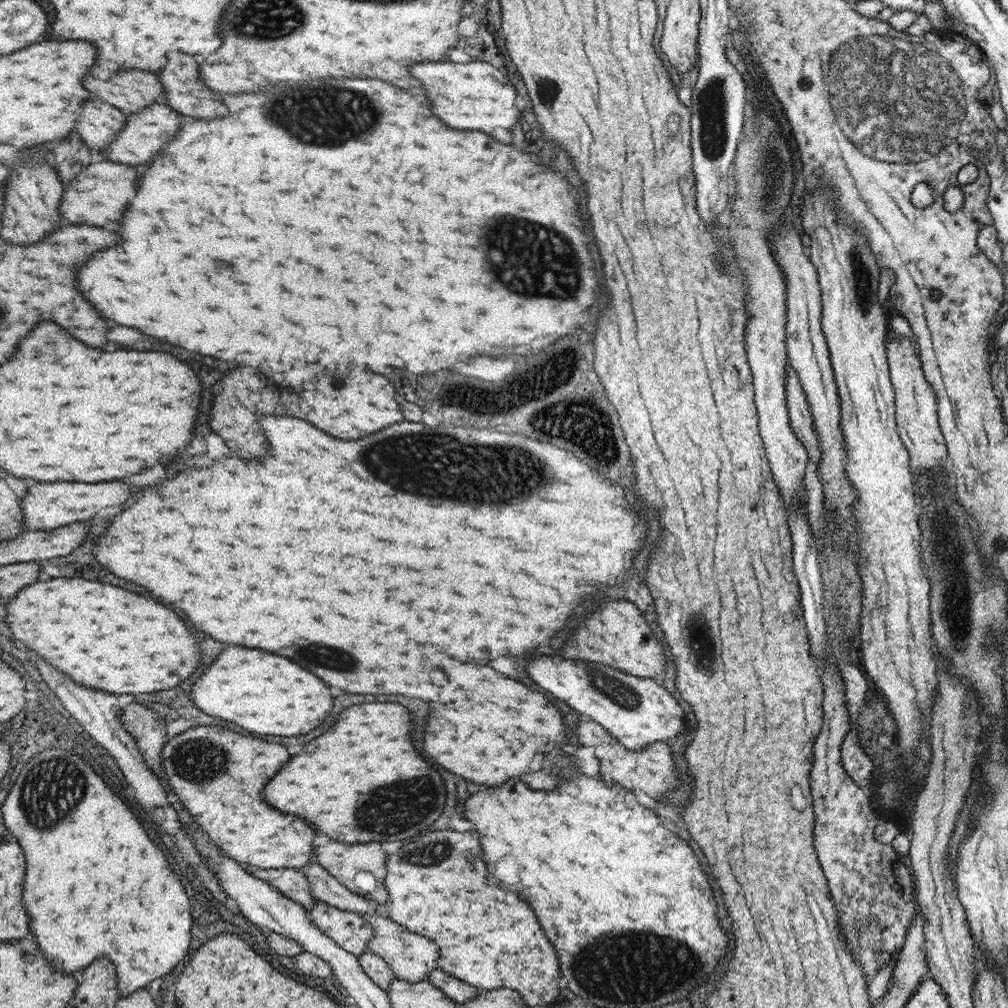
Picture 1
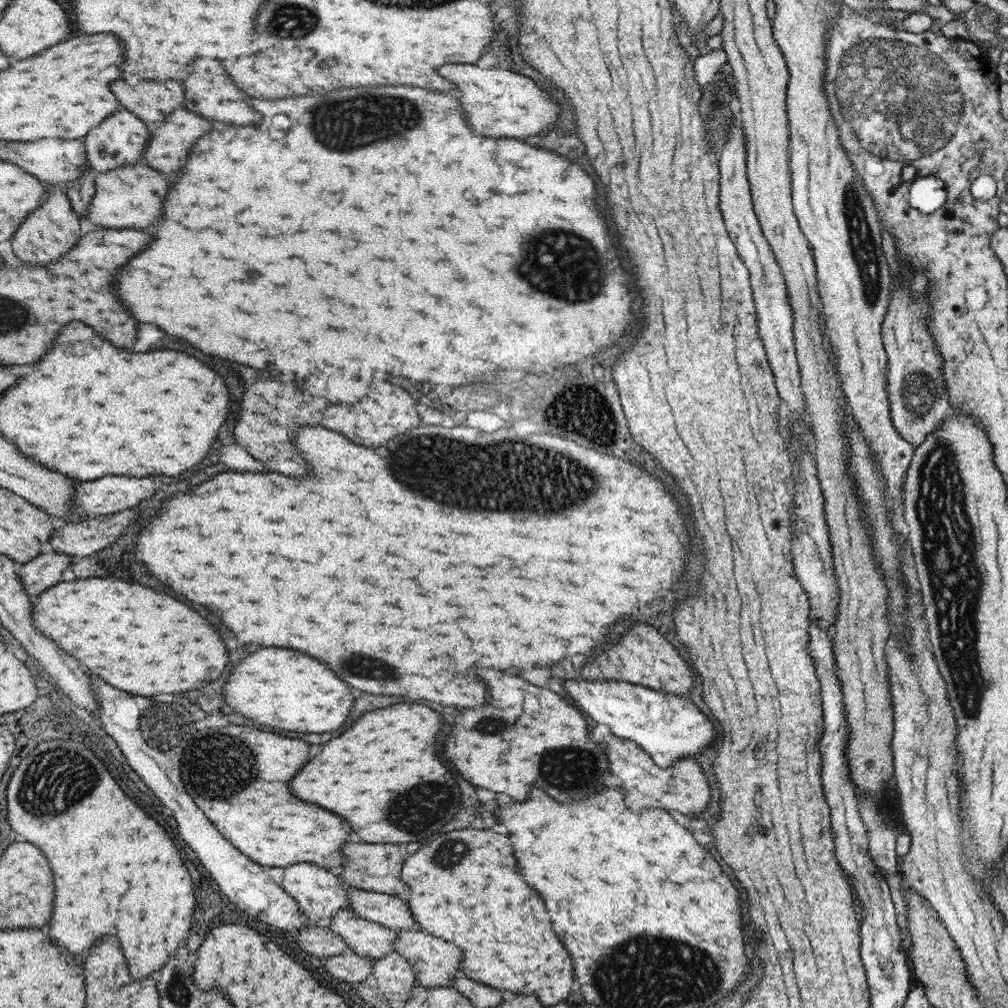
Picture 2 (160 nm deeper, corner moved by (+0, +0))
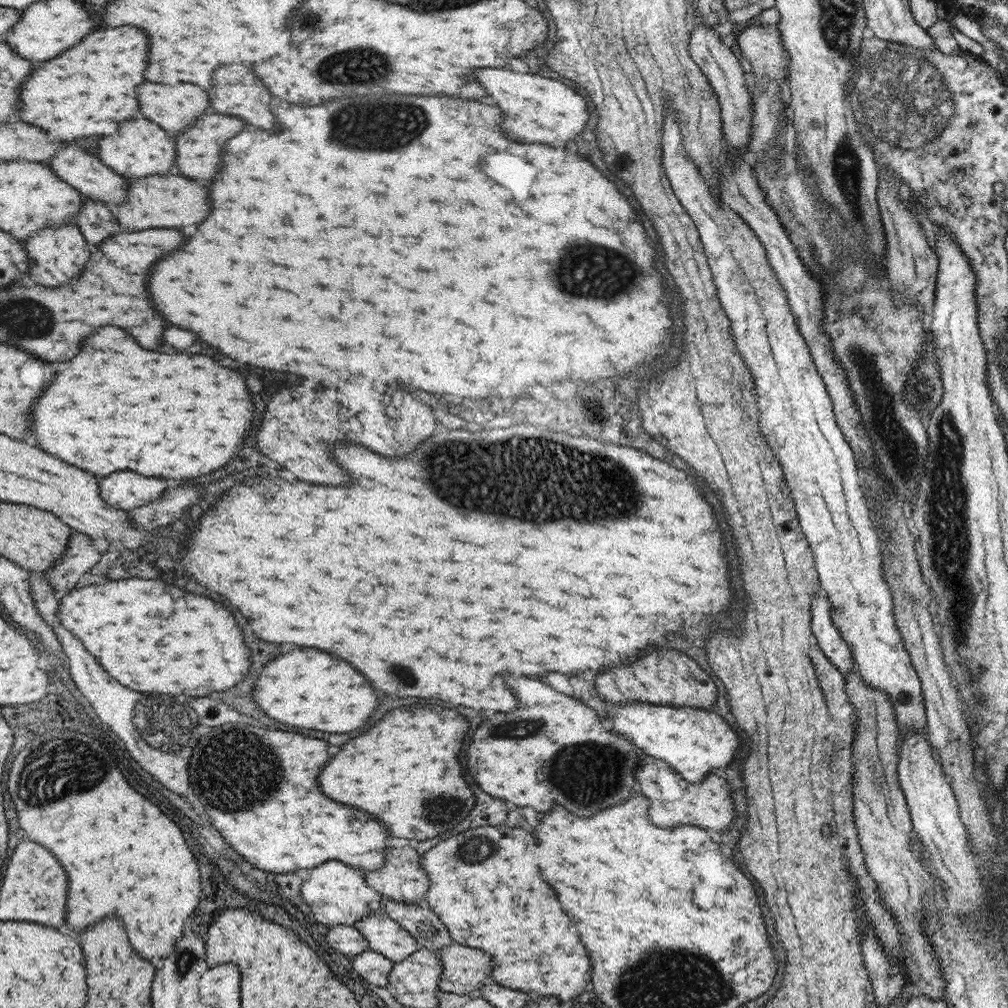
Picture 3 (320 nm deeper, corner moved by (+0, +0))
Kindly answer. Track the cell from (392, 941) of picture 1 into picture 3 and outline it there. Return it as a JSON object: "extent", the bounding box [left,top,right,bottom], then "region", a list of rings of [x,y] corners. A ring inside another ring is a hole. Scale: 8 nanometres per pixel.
{"extent":[436,941,494,995],"region":[[[453,941],[436,952],[444,967],[439,978],[440,990],[454,994],[480,995],[483,986],[494,982],[491,977],[492,960],[483,950]]]}

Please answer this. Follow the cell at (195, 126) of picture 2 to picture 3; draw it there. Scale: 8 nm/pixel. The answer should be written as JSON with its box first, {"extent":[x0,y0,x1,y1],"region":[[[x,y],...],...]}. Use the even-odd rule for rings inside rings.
{"extent":[173,112,248,178],"region":[[[214,112],[202,115],[190,128],[173,136],[177,148],[178,174],[190,176],[190,178],[214,178],[222,168],[222,148],[232,139],[232,136],[240,134],[248,127],[247,122],[240,117],[216,114]]]}

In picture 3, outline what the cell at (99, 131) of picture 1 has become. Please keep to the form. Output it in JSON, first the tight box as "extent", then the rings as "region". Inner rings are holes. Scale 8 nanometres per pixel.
{"extent":[96,120,178,179],"region":[[[127,120],[120,123],[118,130],[103,135],[99,140],[96,156],[106,166],[127,179],[144,178],[145,176],[178,174],[177,148],[173,136],[168,134],[161,125],[151,120]]]}

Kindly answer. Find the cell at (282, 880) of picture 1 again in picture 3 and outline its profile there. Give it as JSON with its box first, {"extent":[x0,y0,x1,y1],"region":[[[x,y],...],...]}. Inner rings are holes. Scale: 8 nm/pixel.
{"extent":[300,861,385,926],"region":[[[329,861],[308,872],[302,881],[300,894],[316,920],[330,926],[354,925],[366,916],[382,912],[385,896],[366,882],[363,870],[350,868],[342,862]]]}

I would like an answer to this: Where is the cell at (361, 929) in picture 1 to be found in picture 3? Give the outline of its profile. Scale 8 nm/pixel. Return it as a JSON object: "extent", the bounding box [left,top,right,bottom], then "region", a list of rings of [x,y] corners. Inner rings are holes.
{"extent":[352,912,420,963],"region":[[[380,912],[366,916],[352,926],[367,938],[370,951],[383,954],[396,963],[408,959],[420,948],[416,938],[398,923]]]}

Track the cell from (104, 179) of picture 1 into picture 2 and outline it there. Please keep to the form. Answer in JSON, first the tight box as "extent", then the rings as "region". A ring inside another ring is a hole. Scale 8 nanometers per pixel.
{"extent":[87,164,170,228],"region":[[[146,164],[119,166],[97,173],[96,192],[89,206],[87,220],[105,228],[146,228],[162,218],[162,202],[170,190],[170,180]]]}

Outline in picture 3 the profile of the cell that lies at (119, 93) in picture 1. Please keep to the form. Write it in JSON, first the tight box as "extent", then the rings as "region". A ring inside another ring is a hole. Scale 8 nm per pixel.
{"extent":[138,84,212,136],"region":[[[142,84],[138,90],[138,100],[142,104],[142,114],[153,121],[154,124],[161,125],[165,131],[174,136],[190,128],[202,116],[212,111],[212,104],[206,90],[198,88],[196,84],[176,84],[176,86],[166,86],[166,84]]]}

